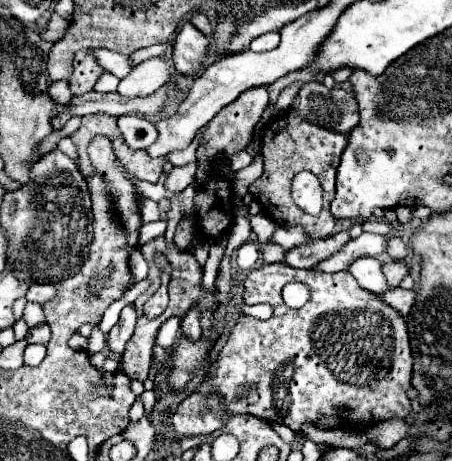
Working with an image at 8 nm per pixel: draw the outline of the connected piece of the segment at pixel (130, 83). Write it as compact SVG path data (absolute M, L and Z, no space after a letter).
M156 56L150 58L142 64L138 64L128 78L120 80L118 86L118 94L122 96L148 96L152 92L156 92L160 86L164 86L166 82L170 82L172 78L172 70L170 70L170 60L166 56Z

